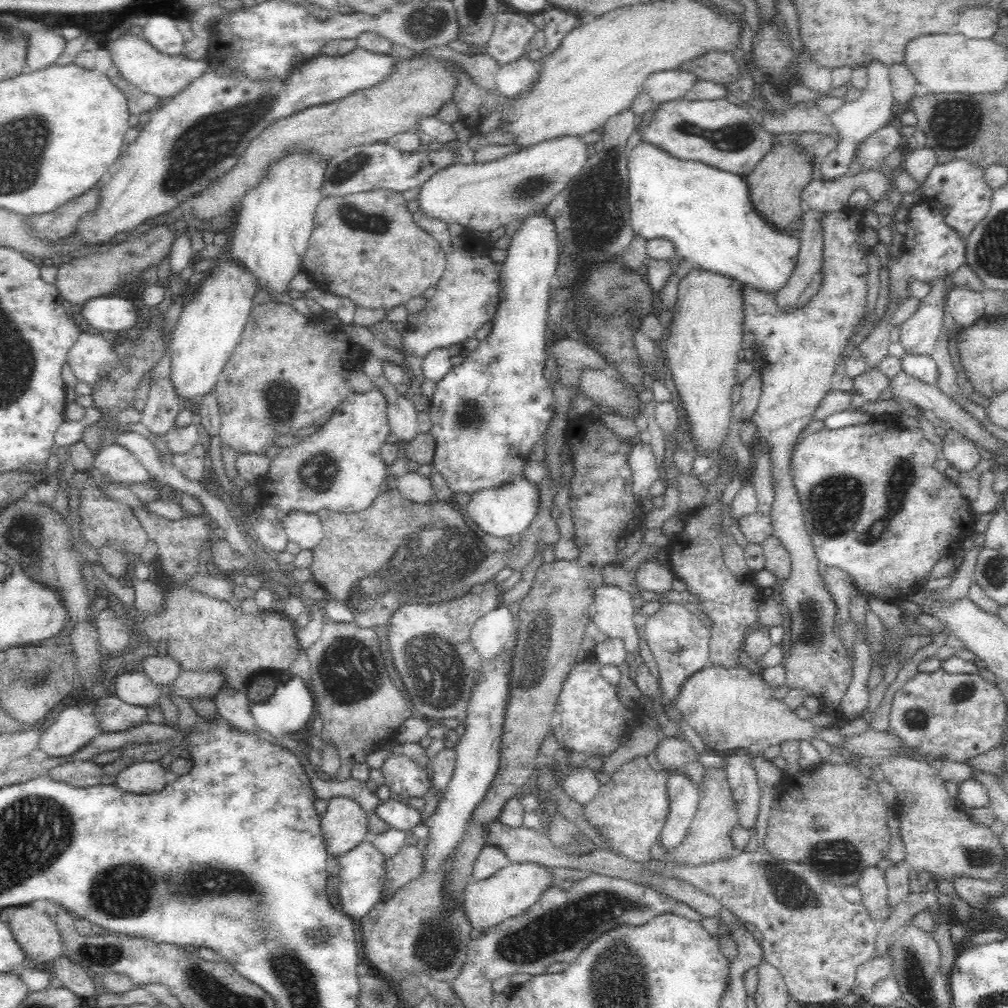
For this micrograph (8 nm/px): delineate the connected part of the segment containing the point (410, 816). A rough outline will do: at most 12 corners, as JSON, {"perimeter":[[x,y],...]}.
{"perimeter":[[398,800],[380,802],[374,811],[401,831],[424,824],[424,810]]}

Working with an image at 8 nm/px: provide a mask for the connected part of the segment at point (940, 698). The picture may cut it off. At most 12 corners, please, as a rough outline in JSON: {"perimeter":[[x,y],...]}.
{"perimeter":[[939,668],[896,691],[889,732],[964,763],[998,746],[1006,702]]}

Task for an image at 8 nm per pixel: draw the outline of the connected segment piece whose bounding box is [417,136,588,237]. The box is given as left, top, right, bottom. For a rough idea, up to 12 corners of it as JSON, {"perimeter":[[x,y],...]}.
{"perimeter":[[564,136],[420,186],[473,237],[548,205],[588,160]]}

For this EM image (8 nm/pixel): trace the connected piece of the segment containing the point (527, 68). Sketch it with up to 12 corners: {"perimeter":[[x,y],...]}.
{"perimeter":[[528,56],[502,66],[498,94],[520,96],[536,69]]}

